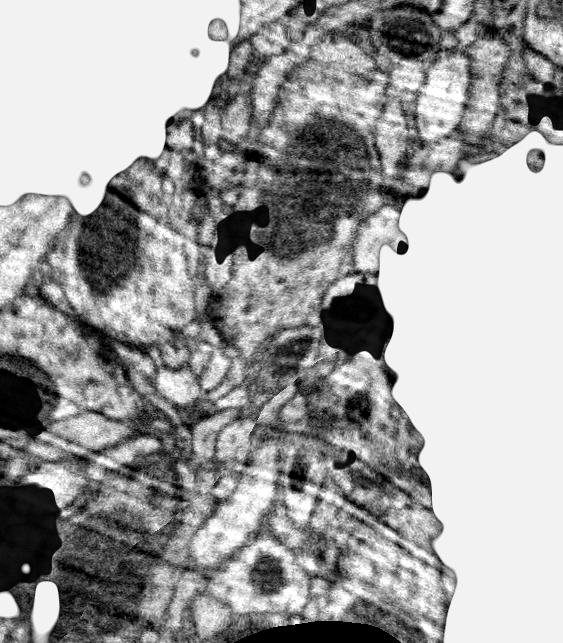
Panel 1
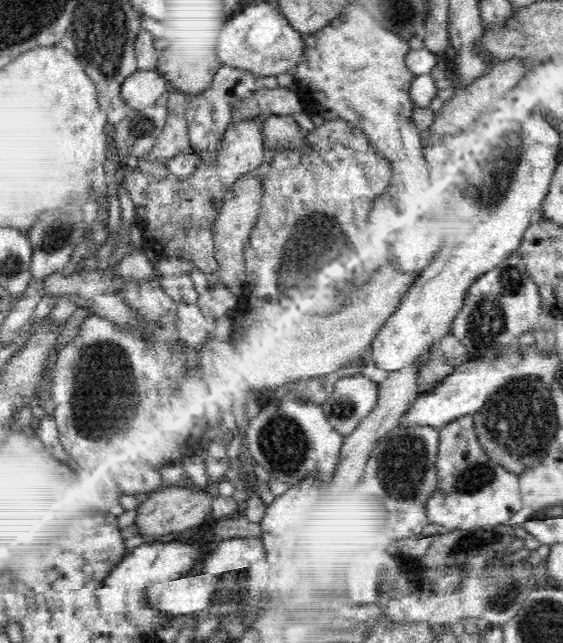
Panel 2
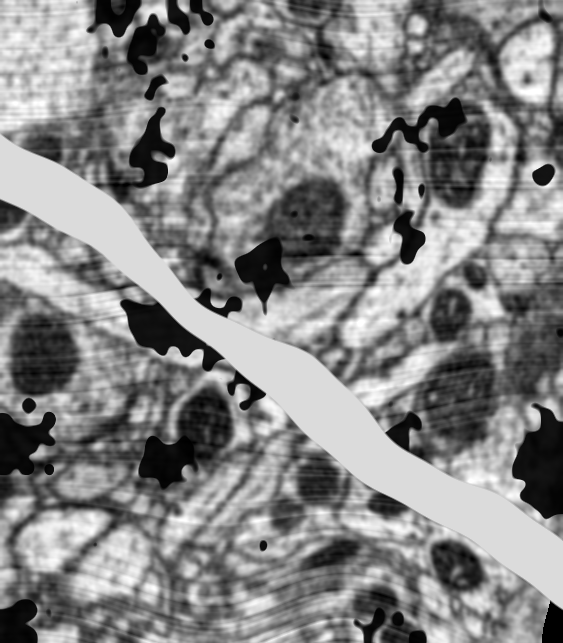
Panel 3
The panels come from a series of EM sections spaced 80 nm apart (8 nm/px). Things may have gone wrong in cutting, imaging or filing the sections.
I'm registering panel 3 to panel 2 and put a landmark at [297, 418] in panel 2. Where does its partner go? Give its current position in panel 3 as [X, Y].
[223, 406]

